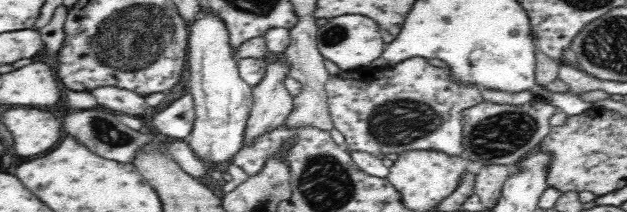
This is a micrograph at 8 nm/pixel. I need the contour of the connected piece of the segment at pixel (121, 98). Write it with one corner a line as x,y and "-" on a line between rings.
101,86
90,89
90,92
96,97
98,106
103,106
110,111
119,111
119,113
137,117
152,111
142,95
128,89

